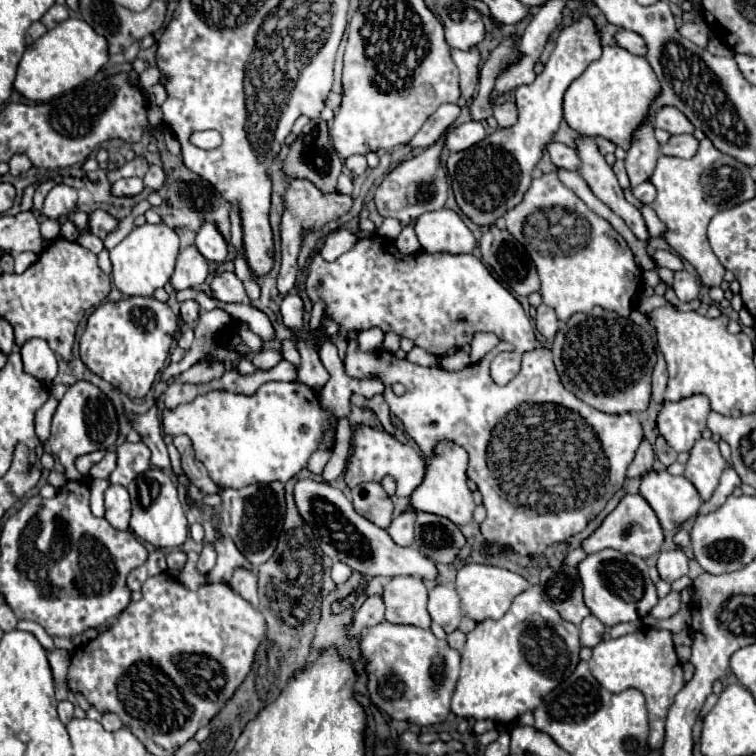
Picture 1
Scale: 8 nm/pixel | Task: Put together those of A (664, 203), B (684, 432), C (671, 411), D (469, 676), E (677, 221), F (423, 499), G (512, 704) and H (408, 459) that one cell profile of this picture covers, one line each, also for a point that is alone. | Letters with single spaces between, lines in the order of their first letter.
A E
B C
D G
F
H

